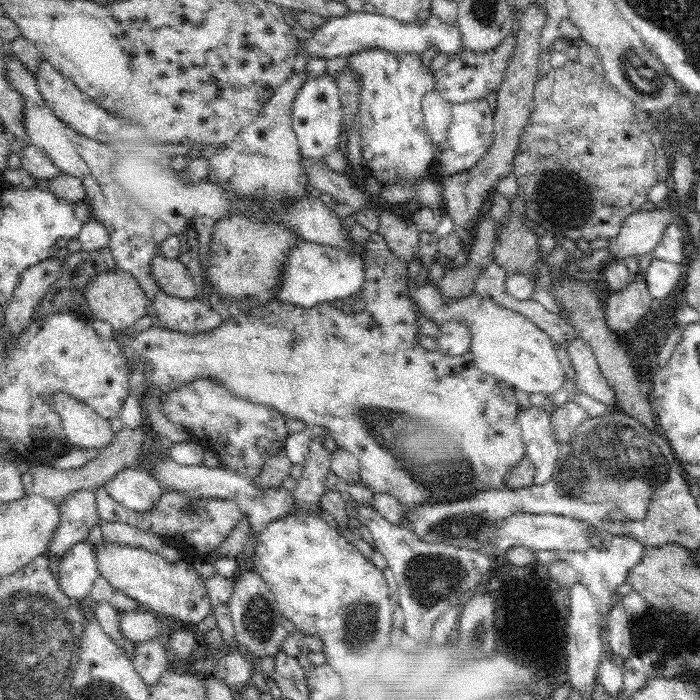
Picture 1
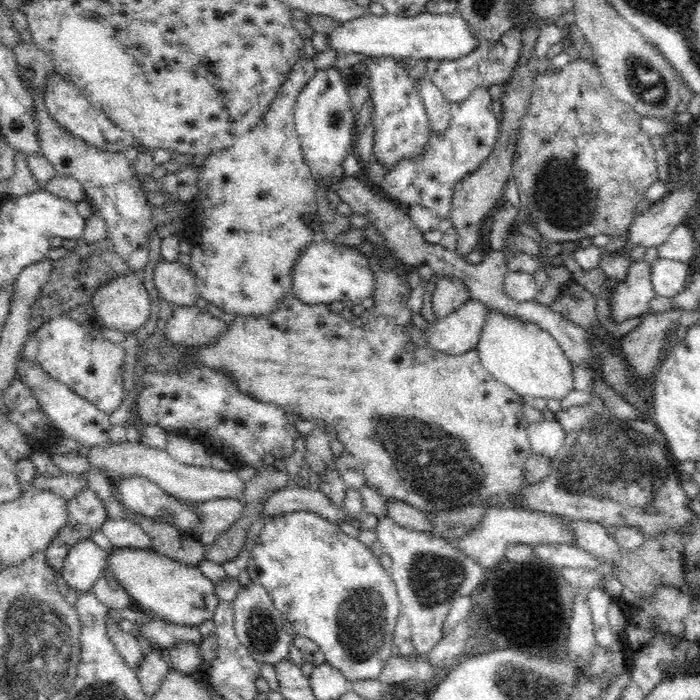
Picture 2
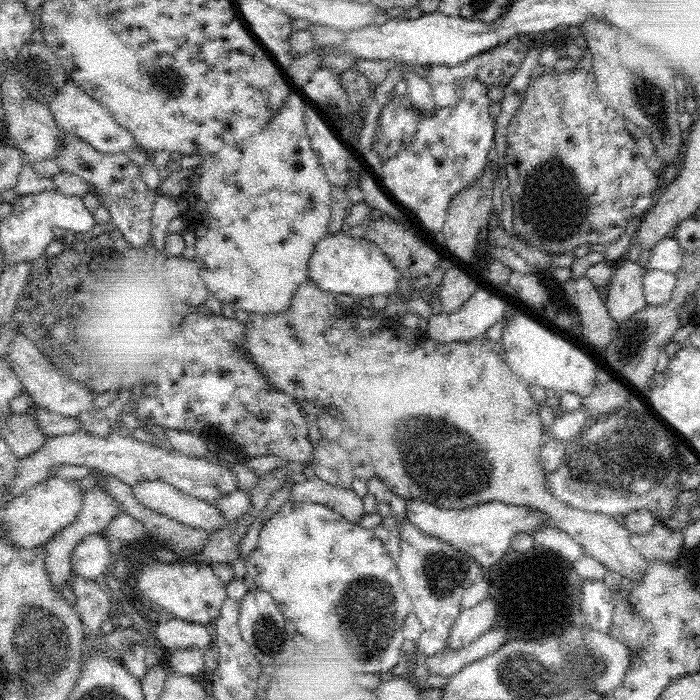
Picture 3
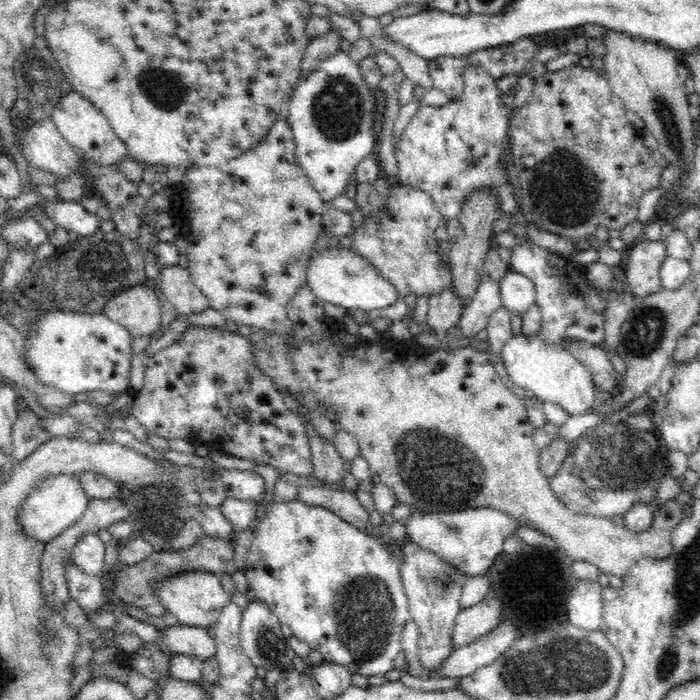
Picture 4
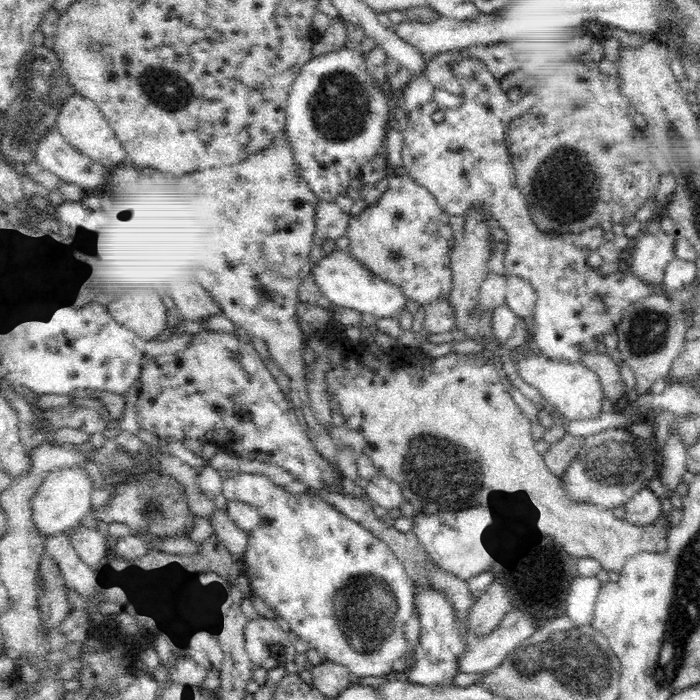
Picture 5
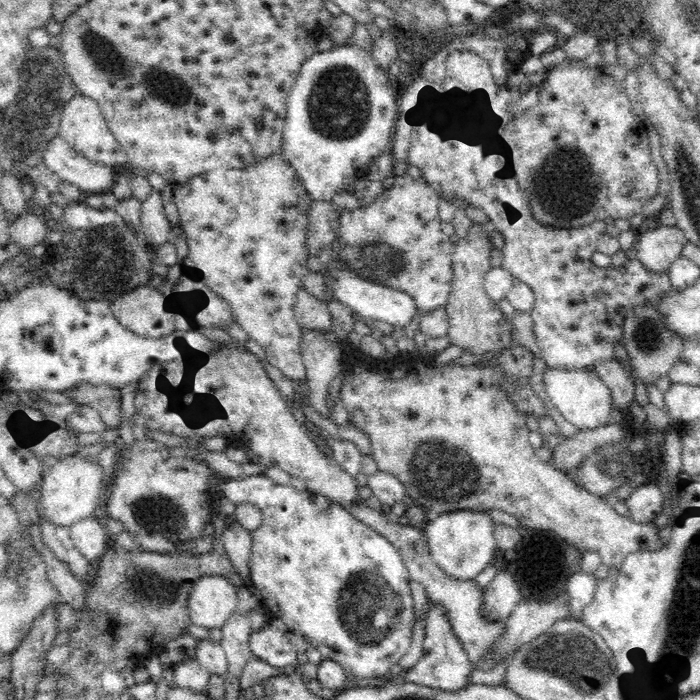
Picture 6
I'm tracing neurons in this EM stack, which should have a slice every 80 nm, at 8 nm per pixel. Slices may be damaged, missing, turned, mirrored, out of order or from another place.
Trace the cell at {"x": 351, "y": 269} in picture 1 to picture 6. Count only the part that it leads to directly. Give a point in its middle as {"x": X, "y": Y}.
{"x": 372, "y": 301}

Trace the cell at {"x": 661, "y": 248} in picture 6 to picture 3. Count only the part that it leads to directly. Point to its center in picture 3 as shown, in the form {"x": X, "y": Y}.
{"x": 625, "y": 298}

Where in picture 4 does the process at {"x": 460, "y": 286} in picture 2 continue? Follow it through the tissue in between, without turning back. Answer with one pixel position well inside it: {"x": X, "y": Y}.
{"x": 444, "y": 310}

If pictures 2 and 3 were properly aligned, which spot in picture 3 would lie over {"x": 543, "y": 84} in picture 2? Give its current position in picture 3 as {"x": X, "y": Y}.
{"x": 538, "y": 89}

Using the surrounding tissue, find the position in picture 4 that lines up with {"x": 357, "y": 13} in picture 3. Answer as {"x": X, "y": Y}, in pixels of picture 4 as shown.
{"x": 364, "y": 6}

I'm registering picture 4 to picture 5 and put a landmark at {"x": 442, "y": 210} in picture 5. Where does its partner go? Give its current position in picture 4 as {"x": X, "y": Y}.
{"x": 442, "y": 210}

